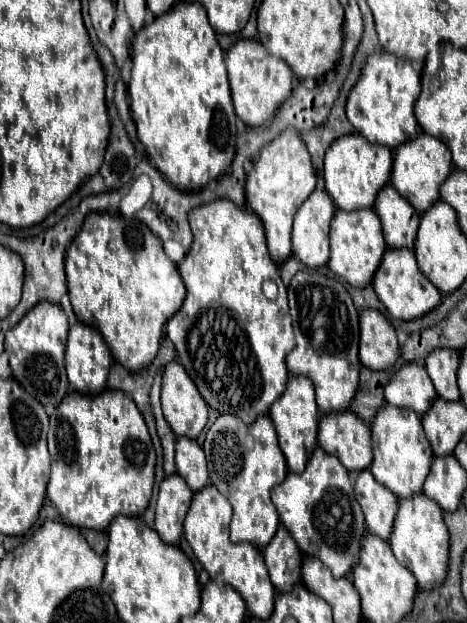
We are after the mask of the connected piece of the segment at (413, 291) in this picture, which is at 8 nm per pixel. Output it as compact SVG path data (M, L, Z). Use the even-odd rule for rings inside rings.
M388 249L388 253L384 253L384 261L380 263L380 269L376 271L376 277L372 279L372 287L376 289L376 295L384 303L388 313L394 319L402 319L402 321L422 317L424 313L432 311L442 299L440 291L418 271L414 251L410 249Z

